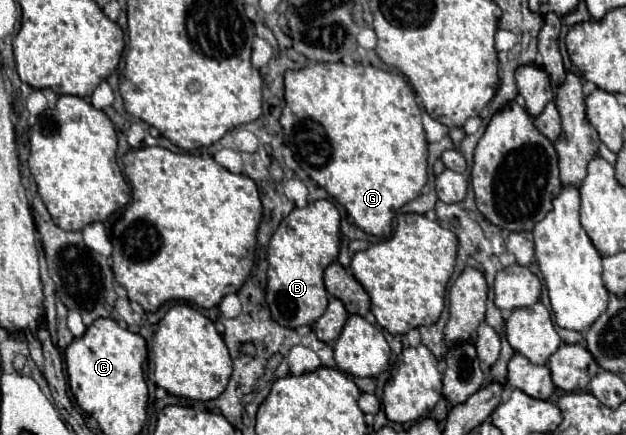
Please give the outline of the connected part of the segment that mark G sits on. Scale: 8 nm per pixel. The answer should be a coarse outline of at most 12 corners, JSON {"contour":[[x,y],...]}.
{"contour":[[285,73],[299,167],[357,227],[391,235],[427,183],[401,73]]}

